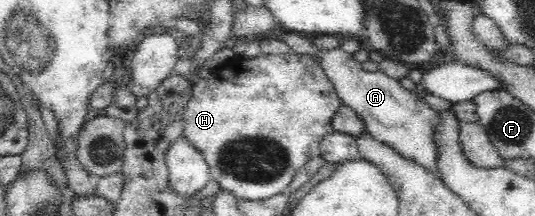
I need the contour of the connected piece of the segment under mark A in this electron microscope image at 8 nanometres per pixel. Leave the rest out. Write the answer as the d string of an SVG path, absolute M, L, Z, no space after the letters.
M290 31L275 36L275 39L283 39L289 45L291 52L300 55L313 56L329 81L334 86L341 103L352 110L361 118L366 126L366 132L373 139L393 147L404 158L418 162L430 172L440 178L436 169L436 147L432 145L433 124L437 122L437 112L425 102L421 102L411 90L399 85L399 80L389 77L379 71L365 72L361 64L353 58L353 53L343 52L339 48L335 50L319 50L311 42L311 38L303 38L301 33Z

